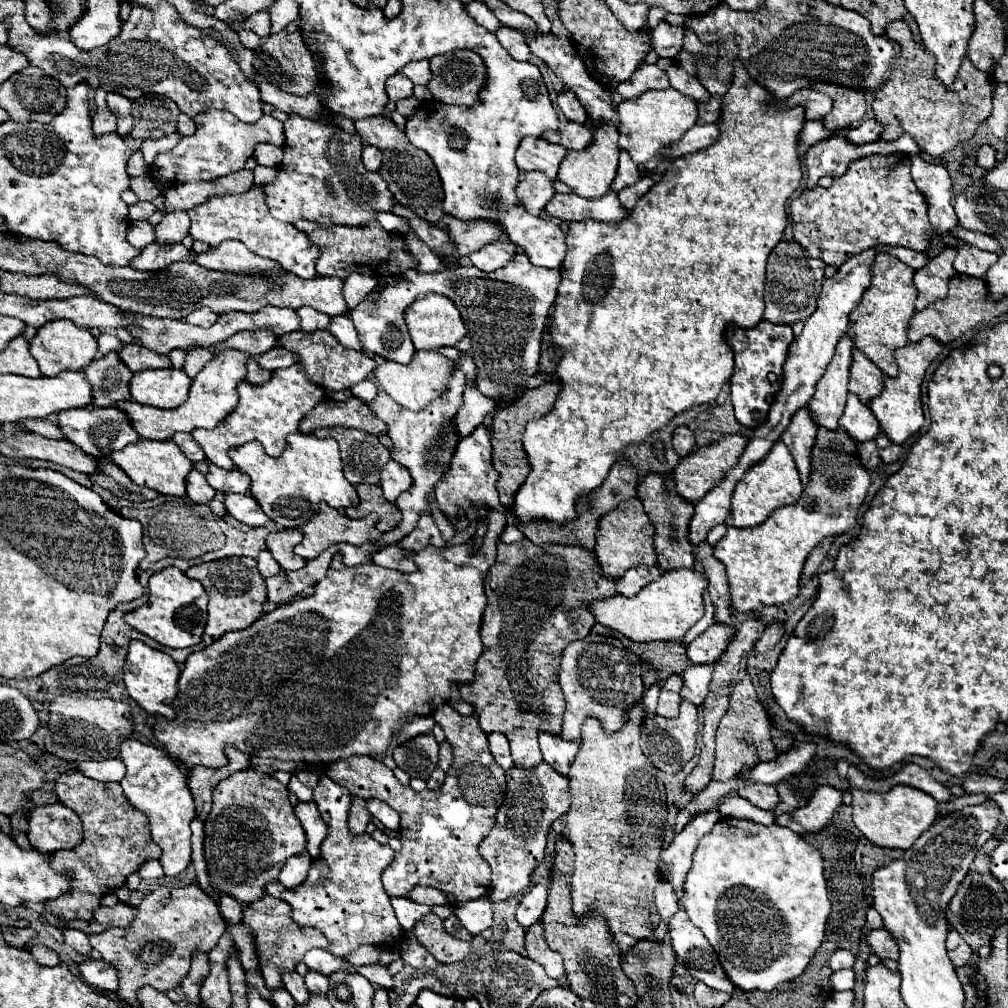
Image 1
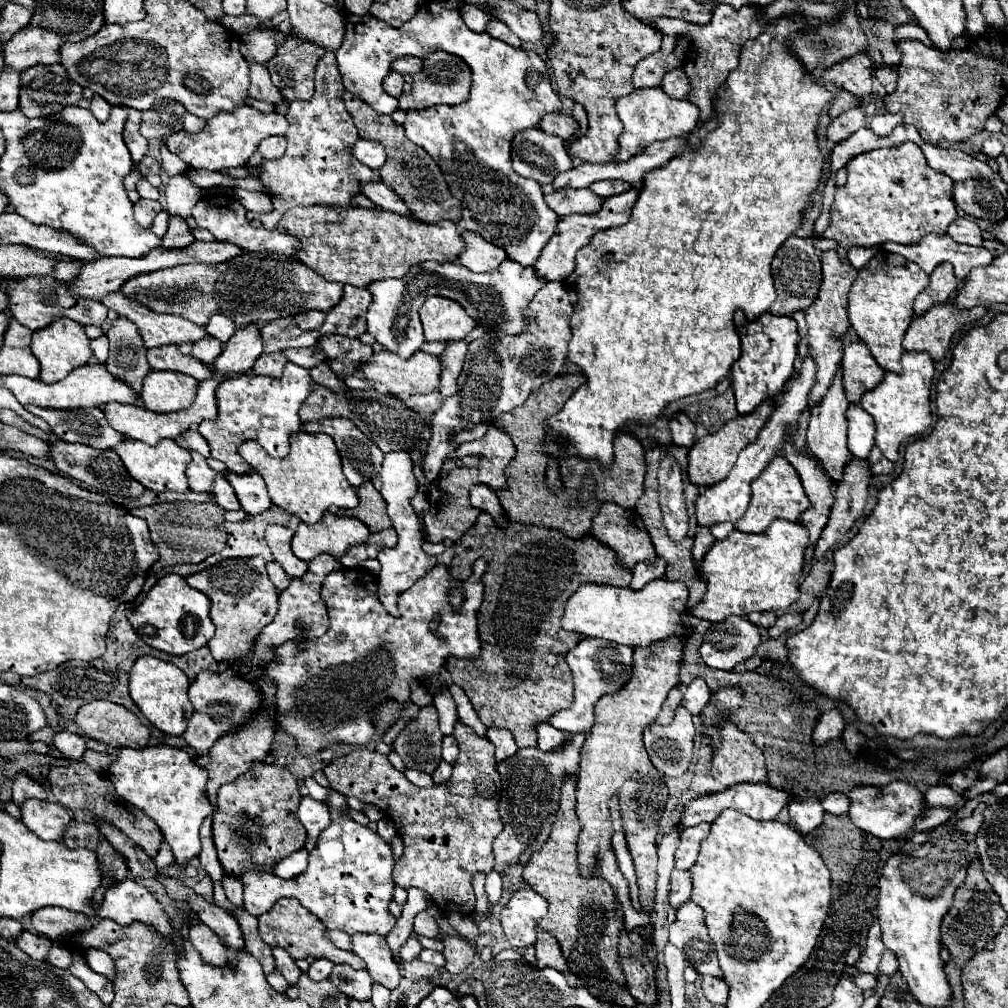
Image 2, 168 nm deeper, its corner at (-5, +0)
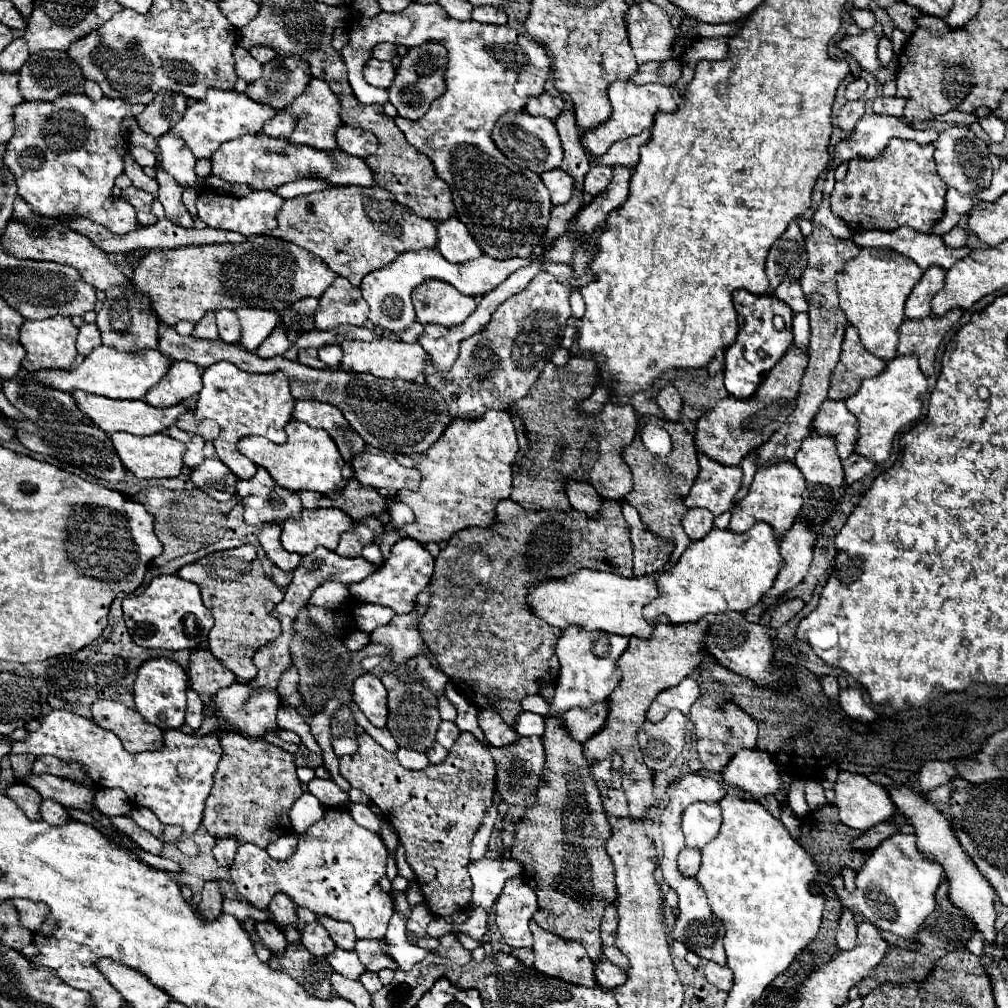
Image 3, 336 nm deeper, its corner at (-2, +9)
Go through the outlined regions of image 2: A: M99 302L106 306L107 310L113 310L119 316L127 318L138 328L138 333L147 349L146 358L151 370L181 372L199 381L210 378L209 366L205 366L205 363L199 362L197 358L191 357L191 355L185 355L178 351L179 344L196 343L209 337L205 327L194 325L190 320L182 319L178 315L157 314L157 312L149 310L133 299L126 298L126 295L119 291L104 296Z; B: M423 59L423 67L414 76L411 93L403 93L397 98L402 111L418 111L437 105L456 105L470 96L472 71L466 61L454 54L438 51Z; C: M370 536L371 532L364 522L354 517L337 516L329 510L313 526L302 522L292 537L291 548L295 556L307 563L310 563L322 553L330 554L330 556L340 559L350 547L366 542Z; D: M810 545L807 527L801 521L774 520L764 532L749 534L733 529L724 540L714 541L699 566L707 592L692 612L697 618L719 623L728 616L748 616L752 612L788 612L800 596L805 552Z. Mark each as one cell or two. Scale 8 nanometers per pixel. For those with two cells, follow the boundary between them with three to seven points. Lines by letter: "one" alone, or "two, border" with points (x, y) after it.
A: two, border (177, 345), (157, 345), (147, 349)
B: one
C: one
D: one

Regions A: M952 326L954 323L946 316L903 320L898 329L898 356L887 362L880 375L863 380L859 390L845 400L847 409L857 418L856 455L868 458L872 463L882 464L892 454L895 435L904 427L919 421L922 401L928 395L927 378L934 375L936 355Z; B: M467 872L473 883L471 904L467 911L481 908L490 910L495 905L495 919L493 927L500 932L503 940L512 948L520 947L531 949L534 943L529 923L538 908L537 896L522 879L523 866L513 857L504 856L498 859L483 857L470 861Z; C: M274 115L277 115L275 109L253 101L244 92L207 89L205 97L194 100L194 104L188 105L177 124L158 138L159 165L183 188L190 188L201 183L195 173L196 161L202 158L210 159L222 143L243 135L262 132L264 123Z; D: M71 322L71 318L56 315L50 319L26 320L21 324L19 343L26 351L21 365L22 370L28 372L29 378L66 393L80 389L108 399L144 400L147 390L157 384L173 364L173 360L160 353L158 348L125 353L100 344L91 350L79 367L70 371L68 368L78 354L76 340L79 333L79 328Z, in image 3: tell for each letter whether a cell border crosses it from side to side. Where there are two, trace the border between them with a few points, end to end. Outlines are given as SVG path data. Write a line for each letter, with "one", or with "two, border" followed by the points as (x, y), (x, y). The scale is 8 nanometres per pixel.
A: two, border (898, 355), (914, 354), (917, 357), (920, 370), (927, 377)
B: two, border (521, 877), (510, 877), (504, 883), (496, 903)
C: two, border (168, 133), (179, 137), (197, 160)
D: two, border (68, 369), (41, 369), (28, 374)

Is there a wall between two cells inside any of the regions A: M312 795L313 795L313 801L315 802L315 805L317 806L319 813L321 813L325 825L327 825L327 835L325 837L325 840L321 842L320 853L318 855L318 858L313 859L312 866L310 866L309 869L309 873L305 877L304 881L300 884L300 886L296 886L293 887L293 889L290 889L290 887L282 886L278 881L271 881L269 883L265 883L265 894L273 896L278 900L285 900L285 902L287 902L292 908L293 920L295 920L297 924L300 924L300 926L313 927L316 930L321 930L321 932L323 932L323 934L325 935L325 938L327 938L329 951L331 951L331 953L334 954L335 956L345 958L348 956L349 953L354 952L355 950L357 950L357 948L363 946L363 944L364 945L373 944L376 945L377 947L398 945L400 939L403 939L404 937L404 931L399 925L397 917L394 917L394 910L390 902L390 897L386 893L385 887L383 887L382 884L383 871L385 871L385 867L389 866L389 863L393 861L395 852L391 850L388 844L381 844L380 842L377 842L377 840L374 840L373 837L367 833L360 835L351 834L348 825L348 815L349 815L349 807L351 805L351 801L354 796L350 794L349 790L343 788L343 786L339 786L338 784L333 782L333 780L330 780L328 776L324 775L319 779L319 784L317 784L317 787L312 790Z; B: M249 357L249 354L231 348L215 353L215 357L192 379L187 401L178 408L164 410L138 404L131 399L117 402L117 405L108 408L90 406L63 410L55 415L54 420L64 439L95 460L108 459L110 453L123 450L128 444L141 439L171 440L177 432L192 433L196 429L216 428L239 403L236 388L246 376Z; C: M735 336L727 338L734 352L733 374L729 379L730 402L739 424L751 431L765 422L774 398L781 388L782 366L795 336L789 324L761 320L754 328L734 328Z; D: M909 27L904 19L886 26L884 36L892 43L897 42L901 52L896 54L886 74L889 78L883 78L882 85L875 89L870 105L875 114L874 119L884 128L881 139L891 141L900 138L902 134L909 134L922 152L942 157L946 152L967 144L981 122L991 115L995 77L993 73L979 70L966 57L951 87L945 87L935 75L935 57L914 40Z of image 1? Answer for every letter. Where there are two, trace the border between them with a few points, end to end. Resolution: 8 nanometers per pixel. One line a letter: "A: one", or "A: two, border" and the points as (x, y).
A: one
B: two, border (114, 407), (117, 407), (124, 413), (132, 429), (141, 438)
C: one
D: one

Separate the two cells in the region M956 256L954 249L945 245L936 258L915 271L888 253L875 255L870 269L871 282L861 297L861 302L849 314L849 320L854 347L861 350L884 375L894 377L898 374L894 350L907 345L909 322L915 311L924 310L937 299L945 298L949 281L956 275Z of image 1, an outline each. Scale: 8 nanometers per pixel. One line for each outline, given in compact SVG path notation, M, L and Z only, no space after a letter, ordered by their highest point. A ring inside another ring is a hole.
M943 246L936 258L932 258L923 268L915 271L914 285L918 291L916 311L924 310L937 299L945 298L948 284L956 275L954 261L957 254L950 246Z
M878 253L870 273L871 282L861 297L861 302L849 314L851 337L854 347L861 350L884 375L894 377L898 374L894 350L907 345L909 322L916 311L918 291L913 280L915 270L888 253Z

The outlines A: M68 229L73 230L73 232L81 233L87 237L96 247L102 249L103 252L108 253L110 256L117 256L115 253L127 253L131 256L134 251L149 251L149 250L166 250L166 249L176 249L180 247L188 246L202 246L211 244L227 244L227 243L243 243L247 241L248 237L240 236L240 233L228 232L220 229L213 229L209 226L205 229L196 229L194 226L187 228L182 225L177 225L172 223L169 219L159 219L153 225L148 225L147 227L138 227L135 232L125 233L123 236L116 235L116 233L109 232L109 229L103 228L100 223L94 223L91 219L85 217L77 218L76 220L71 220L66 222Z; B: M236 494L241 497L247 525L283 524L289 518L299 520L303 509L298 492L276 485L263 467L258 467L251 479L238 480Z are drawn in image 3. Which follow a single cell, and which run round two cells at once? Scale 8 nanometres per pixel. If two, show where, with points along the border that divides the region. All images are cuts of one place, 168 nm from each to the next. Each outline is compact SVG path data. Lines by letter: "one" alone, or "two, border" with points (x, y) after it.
A: one
B: one

